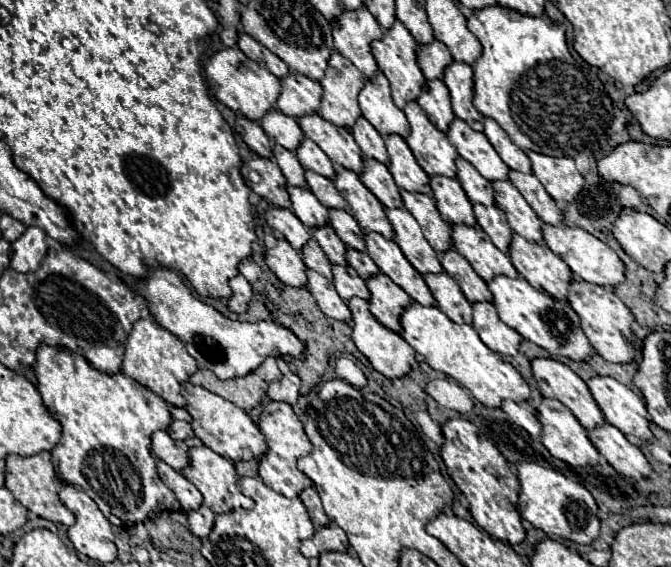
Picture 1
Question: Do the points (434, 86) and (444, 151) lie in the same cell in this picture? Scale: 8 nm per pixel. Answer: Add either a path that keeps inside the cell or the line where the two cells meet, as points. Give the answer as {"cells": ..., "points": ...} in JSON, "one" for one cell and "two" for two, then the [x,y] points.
{"cells":"two","points":[[417,102],[427,114],[429,121],[437,129],[447,134]]}

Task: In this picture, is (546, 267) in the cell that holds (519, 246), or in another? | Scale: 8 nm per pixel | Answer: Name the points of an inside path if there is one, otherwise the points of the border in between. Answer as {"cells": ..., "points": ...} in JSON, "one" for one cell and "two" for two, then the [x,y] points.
{"cells":"one","points":[[531,255]]}

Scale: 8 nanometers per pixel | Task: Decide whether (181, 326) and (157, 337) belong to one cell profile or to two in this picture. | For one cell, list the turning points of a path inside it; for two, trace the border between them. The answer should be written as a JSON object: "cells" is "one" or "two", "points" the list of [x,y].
{"cells":"two","points":[[152,318],[152,320],[155,320],[161,327],[171,331],[173,335],[176,335],[185,344],[189,355],[197,362],[198,370]]}

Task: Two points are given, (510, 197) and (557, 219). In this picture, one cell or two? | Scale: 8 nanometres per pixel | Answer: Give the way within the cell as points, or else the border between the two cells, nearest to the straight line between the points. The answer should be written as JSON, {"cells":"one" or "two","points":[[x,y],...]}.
{"cells":"two","points":[[509,180],[519,189],[525,201],[529,203],[531,209],[544,221],[544,224]]}

